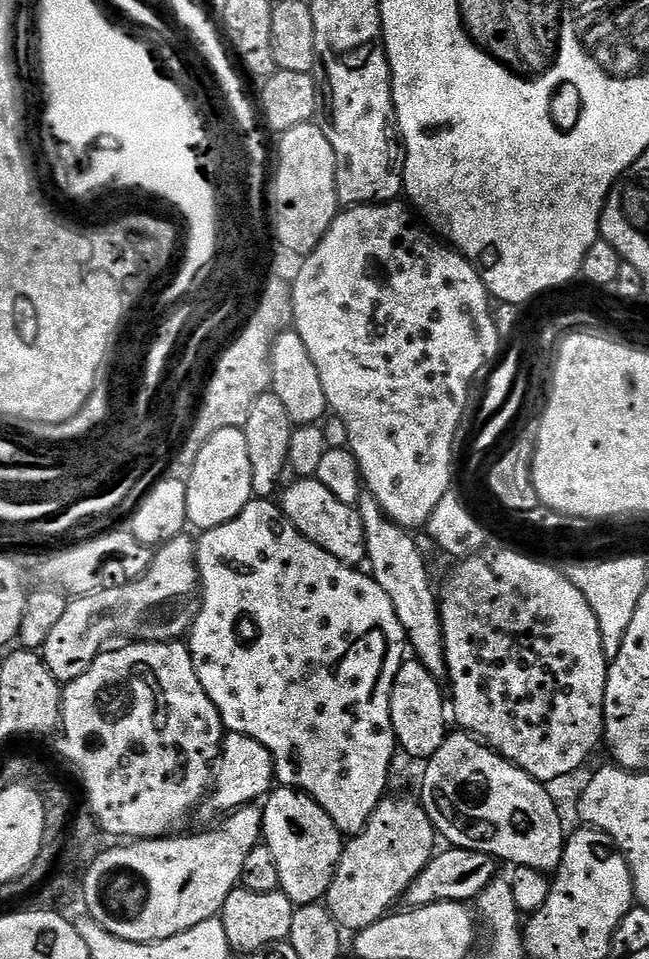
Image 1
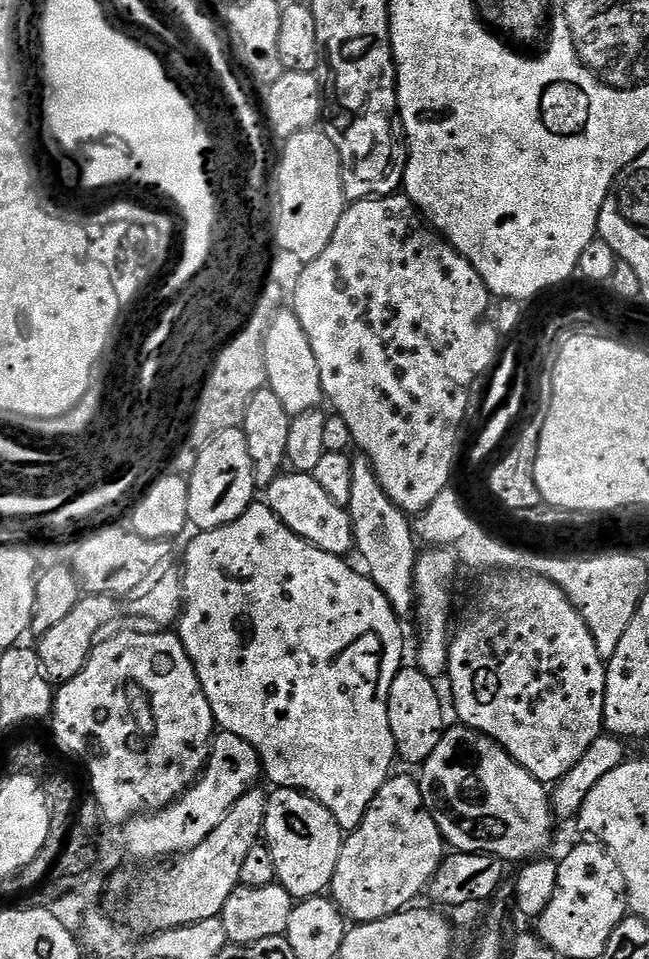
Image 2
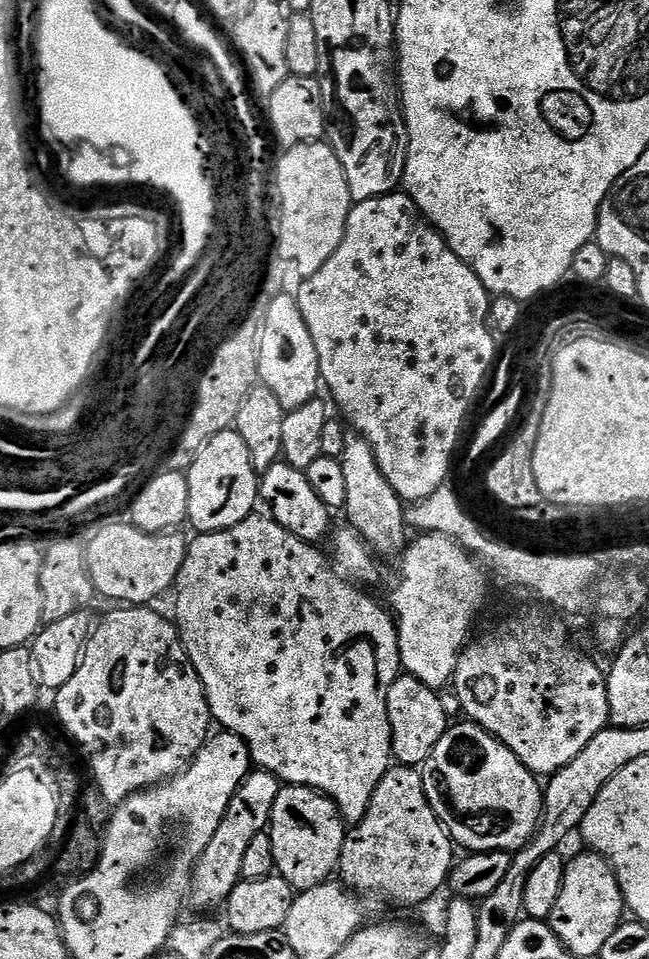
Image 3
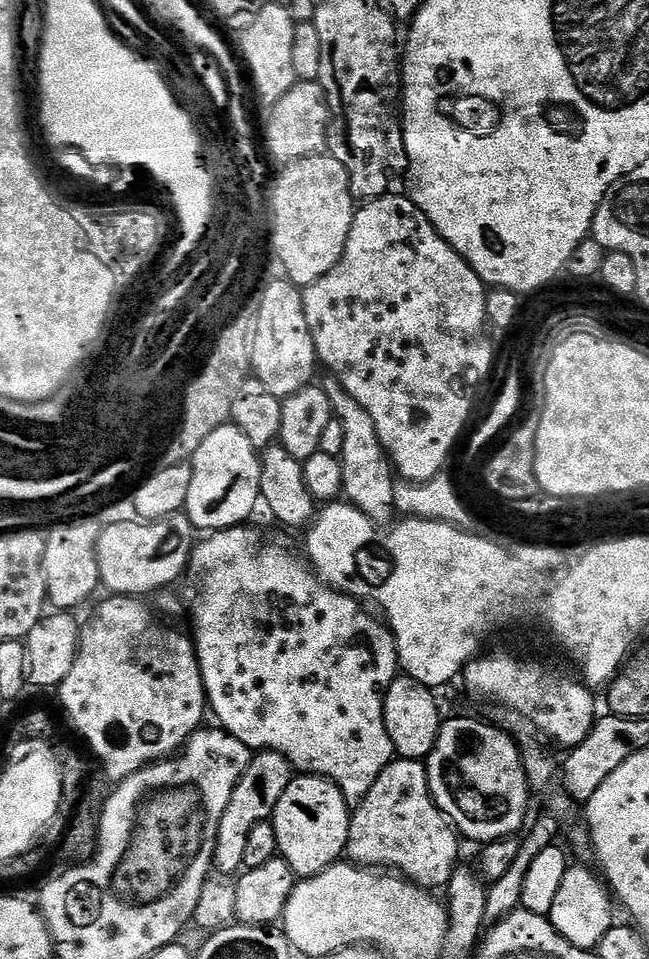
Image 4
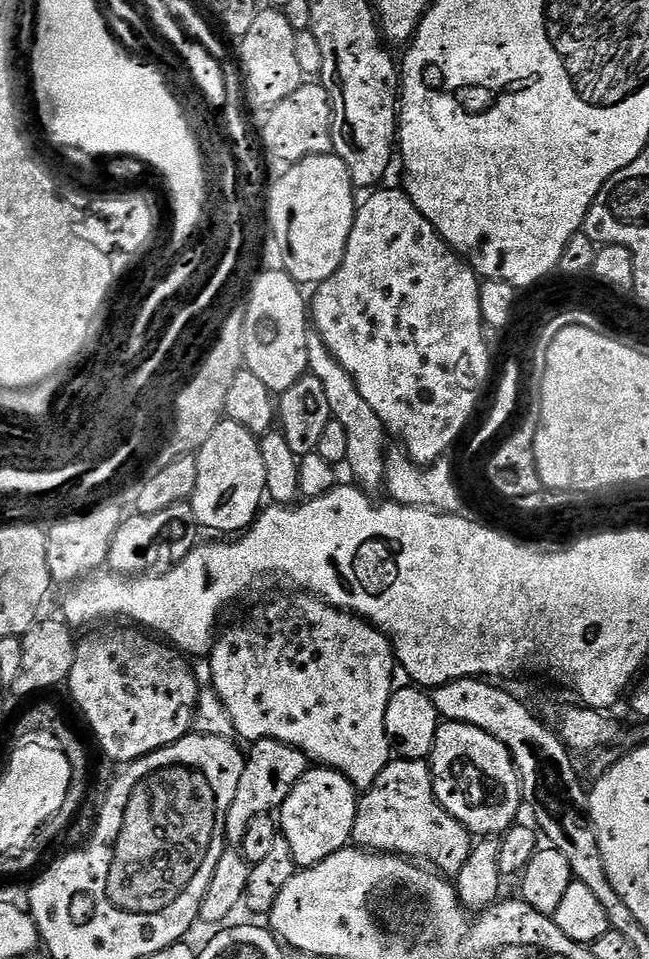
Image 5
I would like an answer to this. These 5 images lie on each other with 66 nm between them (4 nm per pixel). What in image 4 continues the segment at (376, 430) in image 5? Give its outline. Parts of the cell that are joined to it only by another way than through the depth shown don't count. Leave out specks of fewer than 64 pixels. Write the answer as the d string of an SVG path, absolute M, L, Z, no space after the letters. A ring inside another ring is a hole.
M328 378L323 381L322 387L326 398L330 398L335 419L342 424L342 431L345 433L345 441L342 444L340 465L343 466L343 495L345 499L355 505L360 512L377 526L389 525L394 519L396 510L396 475L388 459L387 452L378 440L377 431L374 429L374 422L346 394L346 390L337 380Z

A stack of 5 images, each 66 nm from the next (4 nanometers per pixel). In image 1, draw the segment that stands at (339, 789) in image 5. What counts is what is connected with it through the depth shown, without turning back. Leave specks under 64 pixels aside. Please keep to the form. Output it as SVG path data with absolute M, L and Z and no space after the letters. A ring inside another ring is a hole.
M277 787L263 801L262 807L262 840L268 845L270 854L274 854L280 891L285 892L297 906L321 903L328 895L328 887L346 843L345 837L334 826L330 814L326 814L316 800L297 789Z

